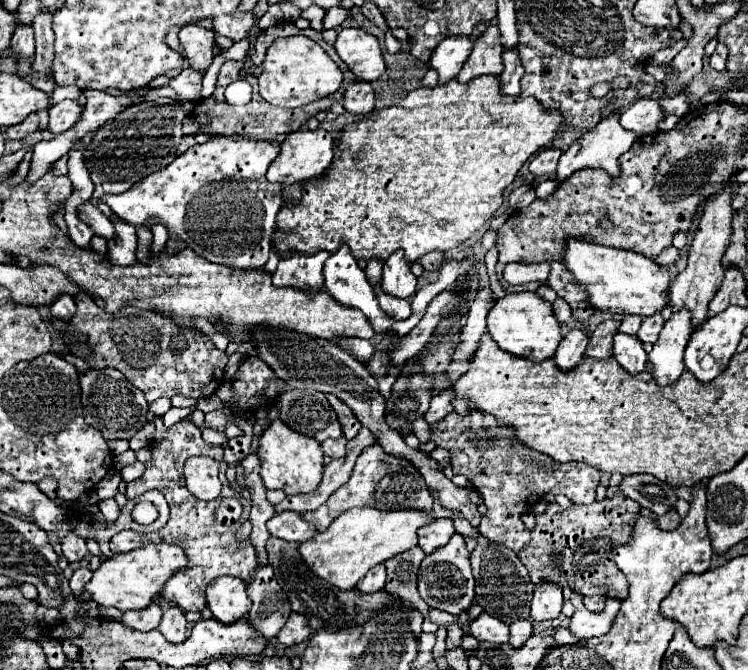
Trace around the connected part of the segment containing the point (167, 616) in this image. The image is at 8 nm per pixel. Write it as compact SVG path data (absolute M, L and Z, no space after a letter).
M169 606L163 612L161 624L157 630L169 640L169 642L183 642L187 638L187 620L179 606Z

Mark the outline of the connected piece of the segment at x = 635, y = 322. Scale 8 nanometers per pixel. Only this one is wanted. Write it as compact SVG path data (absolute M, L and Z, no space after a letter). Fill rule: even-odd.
M637 314L623 316L623 322L621 322L621 332L627 332L627 334L637 334L637 332L639 332L639 326L641 326L641 316L637 316Z

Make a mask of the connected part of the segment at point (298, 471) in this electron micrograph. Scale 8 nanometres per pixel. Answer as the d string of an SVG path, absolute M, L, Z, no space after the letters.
M273 420L259 440L261 480L265 488L283 488L287 494L311 492L319 486L323 476L323 450L315 438L291 430L285 422Z

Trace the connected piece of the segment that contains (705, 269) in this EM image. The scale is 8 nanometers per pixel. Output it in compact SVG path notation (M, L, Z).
M725 188L719 194L711 196L705 204L703 216L699 220L699 228L695 230L695 238L691 242L689 248L689 258L687 258L687 268L675 278L675 282L671 284L671 304L673 304L673 312L681 310L683 306L691 310L691 322L693 326L699 326L705 318L707 318L707 304L709 300L715 296L715 292L721 286L723 280L723 264L721 258L725 254L725 248L729 244L729 236L731 236L731 190Z

